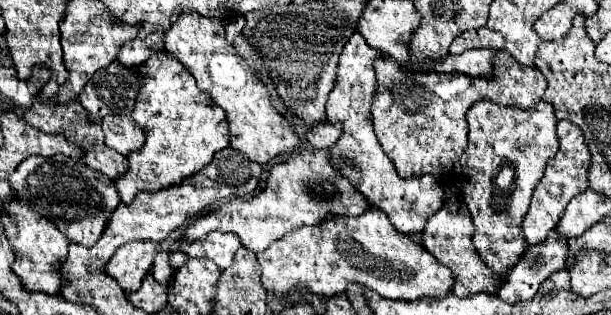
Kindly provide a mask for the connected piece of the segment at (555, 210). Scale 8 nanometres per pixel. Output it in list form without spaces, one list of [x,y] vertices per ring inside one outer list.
[[[559,121],[557,125],[557,135],[559,135],[559,153],[547,161],[545,173],[541,177],[541,181],[537,183],[533,197],[531,197],[531,207],[521,223],[523,235],[527,245],[537,245],[543,243],[549,235],[551,229],[557,227],[565,205],[579,193],[583,193],[589,187],[589,179],[587,179],[587,171],[591,165],[591,153],[585,145],[585,139],[581,137],[581,129],[577,129],[575,125],[571,125],[569,121]]]

